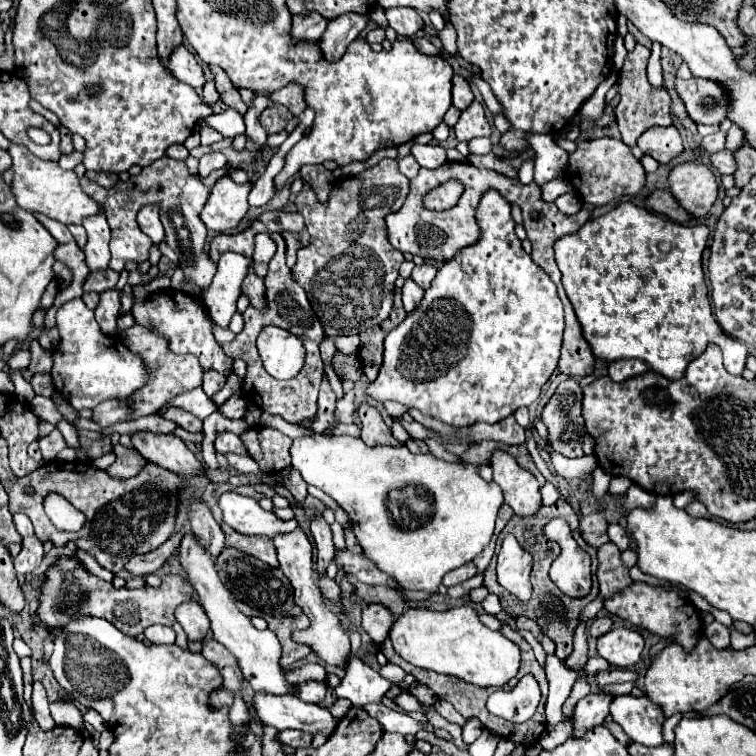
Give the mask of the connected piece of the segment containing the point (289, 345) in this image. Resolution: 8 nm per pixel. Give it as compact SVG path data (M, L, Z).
M266 326L256 340L258 354L264 368L276 380L288 380L296 376L304 364L302 340L278 326Z

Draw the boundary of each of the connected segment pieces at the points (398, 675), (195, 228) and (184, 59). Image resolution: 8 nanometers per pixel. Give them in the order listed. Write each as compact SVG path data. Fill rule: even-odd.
M386 664L386 666L382 666L380 674L382 674L386 680L392 680L394 684L402 684L402 680L404 680L404 676L406 676L406 672L404 672L400 666L396 666L396 664Z
M162 156L162 160L156 160L154 164L142 168L142 172L138 176L130 176L126 182L120 180L110 190L100 188L96 182L88 180L86 176L80 178L80 184L82 184L82 190L104 208L106 220L110 224L110 230L112 230L110 268L112 270L122 272L126 262L141 263L148 260L153 244L150 238L139 229L139 226L136 226L136 214L142 206L156 204L162 214L166 242L178 254L182 270L186 272L186 276L190 280L194 280L196 286L200 286L202 290L208 288L208 284L214 278L216 264L212 264L208 260L208 254L204 254L208 230L206 230L204 222L200 220L200 210L204 208L210 190L200 182L200 178L196 174L190 174L188 166L182 160Z
M180 44L172 52L172 56L168 56L168 68L180 82L186 82L186 84L190 84L194 88L204 86L204 72L198 66L194 54L184 44Z

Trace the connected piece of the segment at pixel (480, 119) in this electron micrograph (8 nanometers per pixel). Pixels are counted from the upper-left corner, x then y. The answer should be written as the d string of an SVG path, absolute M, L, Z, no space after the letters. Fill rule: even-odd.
M474 100L466 110L462 110L454 126L454 132L456 132L456 138L464 142L476 136L490 136L490 124L484 116L484 106Z

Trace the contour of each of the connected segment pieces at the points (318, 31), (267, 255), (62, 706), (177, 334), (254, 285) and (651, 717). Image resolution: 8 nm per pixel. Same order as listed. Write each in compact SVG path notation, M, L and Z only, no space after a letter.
M310 12L310 16L294 16L292 36L294 40L318 40L326 30L328 20L318 16L318 12Z
M258 234L256 236L256 250L254 250L252 260L254 262L262 262L262 264L268 264L268 260L274 256L274 252L276 252L274 240L268 234Z
M64 698L64 700L56 700L50 702L50 712L52 718L56 722L56 726L70 726L70 728L78 728L82 722L82 714L80 710L74 706L72 698Z
M156 290L150 292L144 300L136 300L134 292L132 292L132 316L136 320L136 324L142 324L144 328L150 328L152 332L164 336L168 340L168 348L174 354L194 354L200 360L202 370L216 370L224 376L228 376L232 372L232 358L228 358L220 344L214 340L212 334L212 322L208 318L206 308L200 304L198 298L182 292L182 290Z
M250 264L250 272L246 274L246 280L242 282L242 294L250 300L252 308L266 308L266 304L264 304L264 296L266 296L264 280L254 272L254 264Z
M614 696L610 714L614 716L614 722L618 722L624 728L632 742L638 742L642 746L664 744L662 724L666 716L662 716L658 704L652 704L648 696Z

